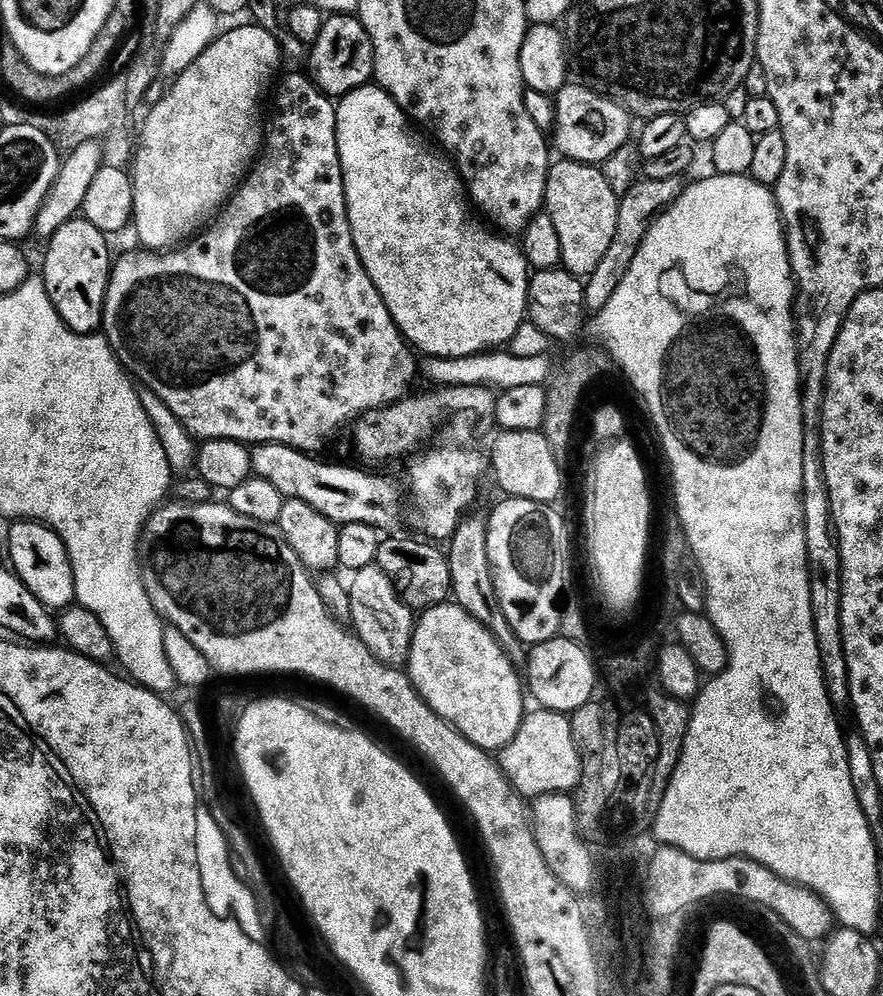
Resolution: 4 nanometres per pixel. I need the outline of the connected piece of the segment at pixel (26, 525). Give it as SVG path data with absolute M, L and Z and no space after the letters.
M21 520L13 523L8 532L8 556L10 567L16 573L26 590L42 602L49 610L71 608L77 603L76 579L70 562L70 554L62 542L62 538L47 524L35 520Z

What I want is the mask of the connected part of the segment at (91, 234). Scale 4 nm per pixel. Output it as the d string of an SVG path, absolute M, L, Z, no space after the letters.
M73 218L63 224L47 241L42 279L50 294L50 302L58 310L62 322L80 336L101 331L104 322L104 299L108 289L108 275L112 273L113 257L108 257L109 237L85 218Z

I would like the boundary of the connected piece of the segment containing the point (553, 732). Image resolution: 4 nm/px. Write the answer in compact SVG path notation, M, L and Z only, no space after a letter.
M560 714L553 715L551 719L552 728L535 728L531 722L525 723L518 735L499 753L499 766L517 793L559 793L561 789L577 787L580 762L571 737L571 722Z

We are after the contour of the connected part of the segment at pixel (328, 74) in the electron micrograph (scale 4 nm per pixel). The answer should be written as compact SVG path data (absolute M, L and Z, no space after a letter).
M332 14L325 19L318 38L310 46L312 52L311 79L329 98L339 98L358 90L375 77L374 46L370 34L362 26L359 15Z

